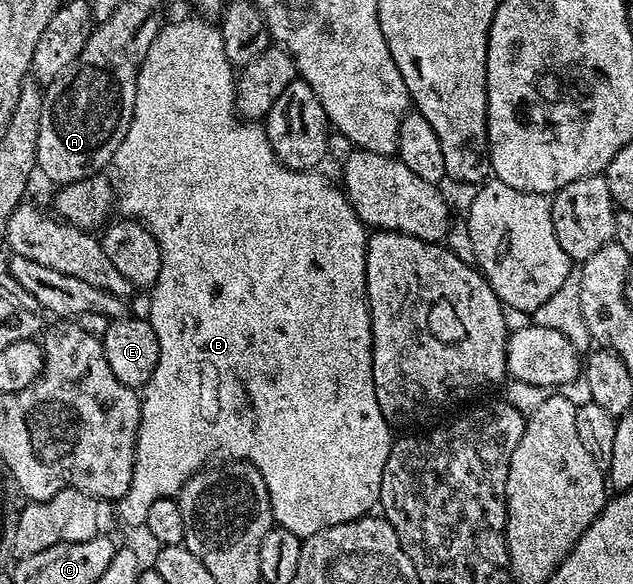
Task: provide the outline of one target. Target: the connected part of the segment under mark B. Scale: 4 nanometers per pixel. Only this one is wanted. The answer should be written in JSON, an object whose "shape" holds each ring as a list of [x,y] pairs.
{"shape":[[[200,16],[184,18],[181,22],[169,21],[158,32],[154,44],[150,44],[150,52],[146,52],[146,60],[140,65],[138,80],[136,81],[136,99],[134,100],[134,116],[130,120],[130,128],[126,128],[126,136],[122,144],[118,144],[118,152],[112,157],[111,165],[116,166],[115,177],[118,179],[118,210],[121,210],[123,217],[128,220],[139,220],[147,226],[148,231],[156,237],[156,242],[160,245],[160,255],[162,256],[162,268],[158,272],[158,280],[155,286],[151,287],[152,299],[148,302],[148,314],[146,321],[154,328],[154,336],[158,336],[158,368],[154,368],[154,376],[142,387],[142,397],[140,399],[140,427],[136,437],[136,459],[134,460],[134,476],[132,484],[128,489],[128,495],[119,499],[118,518],[128,526],[143,527],[146,520],[146,512],[150,512],[150,504],[154,500],[163,498],[176,498],[182,487],[186,485],[189,478],[198,471],[205,469],[213,461],[215,454],[229,454],[227,457],[232,460],[249,462],[258,472],[262,472],[262,480],[266,480],[266,488],[270,492],[270,504],[272,505],[272,517],[275,525],[286,528],[294,532],[300,539],[309,538],[314,532],[322,532],[324,526],[333,526],[343,522],[353,522],[355,518],[363,518],[369,513],[371,506],[375,507],[380,501],[380,485],[382,484],[382,472],[386,468],[386,460],[390,456],[390,448],[394,441],[393,427],[382,416],[382,408],[378,408],[378,396],[374,392],[374,368],[372,367],[372,317],[368,311],[368,293],[366,292],[366,252],[368,251],[369,231],[363,222],[354,212],[354,208],[349,204],[343,189],[331,186],[320,172],[310,170],[291,170],[286,168],[274,156],[274,148],[268,139],[268,131],[259,121],[245,121],[241,118],[235,106],[235,92],[237,75],[226,60],[226,48],[222,48],[222,36],[211,21]]]}

